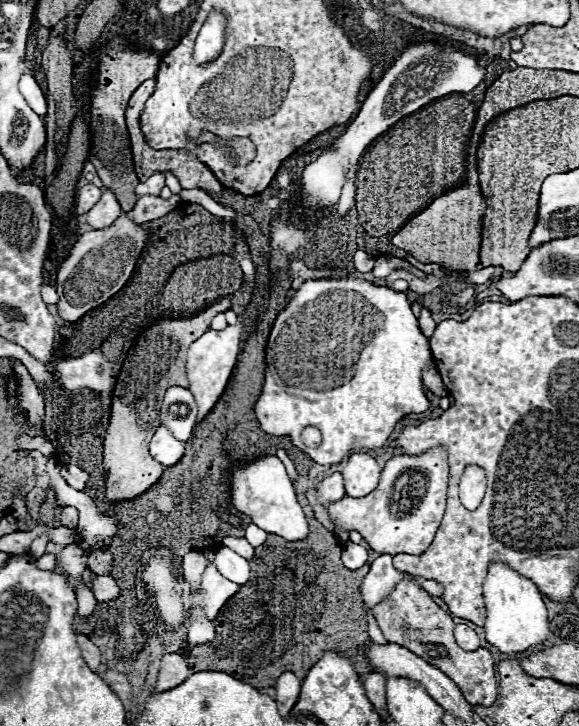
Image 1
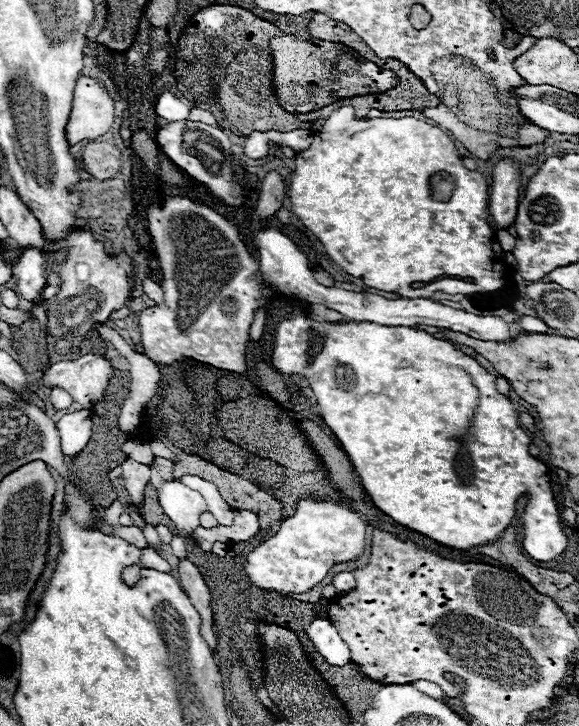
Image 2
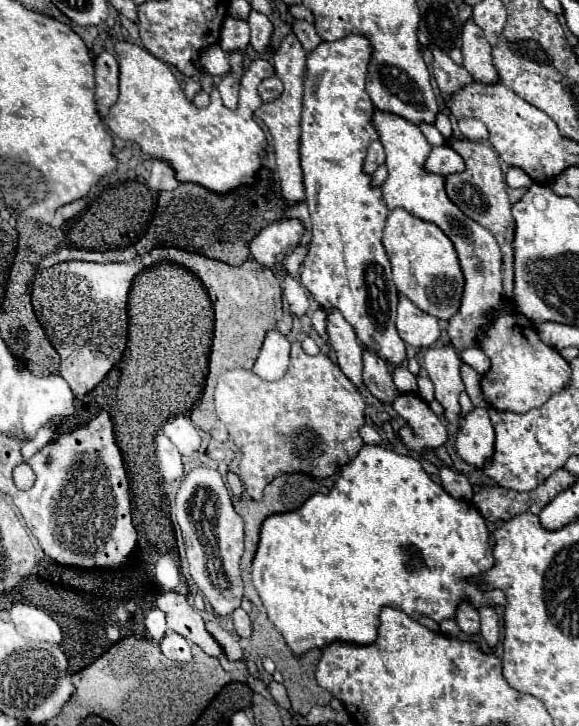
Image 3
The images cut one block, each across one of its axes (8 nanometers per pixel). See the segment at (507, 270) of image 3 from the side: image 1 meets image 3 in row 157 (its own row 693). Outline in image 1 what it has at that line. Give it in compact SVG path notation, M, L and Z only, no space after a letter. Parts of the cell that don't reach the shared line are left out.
M412 576L402 578L382 602L370 608L370 612L388 642L408 648L410 652L450 676L450 680L454 680L454 684L470 704L492 706L496 702L498 686L492 654L486 648L478 648L476 652L462 650L454 640L454 622L450 614L444 612Z

